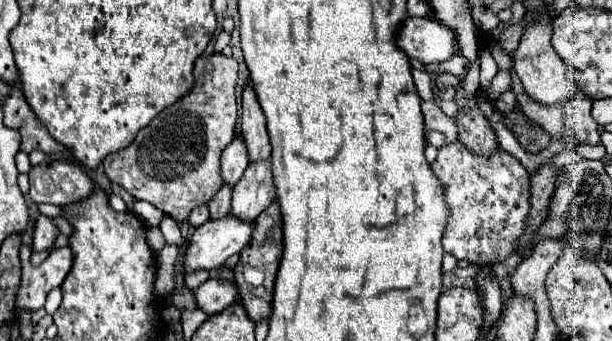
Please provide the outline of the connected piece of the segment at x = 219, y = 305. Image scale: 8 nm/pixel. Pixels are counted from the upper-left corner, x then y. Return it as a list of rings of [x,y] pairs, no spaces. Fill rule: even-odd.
[[[212,277],[212,279],[204,281],[200,287],[196,287],[194,295],[198,301],[198,309],[202,309],[208,315],[214,315],[214,313],[224,311],[226,307],[230,307],[236,301],[238,289],[230,281]]]

